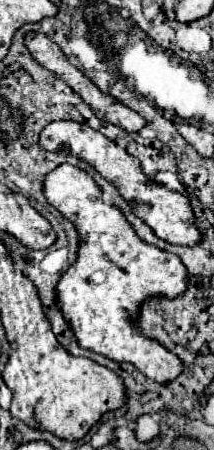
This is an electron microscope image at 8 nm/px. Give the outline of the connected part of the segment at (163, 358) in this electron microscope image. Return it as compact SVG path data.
M60 164L56 170L52 170L44 180L44 194L48 202L58 208L68 220L72 220L80 234L80 250L78 260L66 270L66 274L60 278L56 286L56 294L60 298L60 310L64 318L70 322L70 328L74 330L78 344L82 348L88 348L92 352L98 352L110 360L116 362L130 362L134 364L142 374L156 382L170 382L174 380L182 370L184 362L160 346L154 338L148 338L140 326L138 326L138 314L140 306L152 298L168 298L174 300L182 296L188 290L190 284L190 272L182 264L182 260L166 250L160 250L156 246L146 244L132 228L132 224L126 220L124 212L118 206L110 206L102 200L102 188L94 182L94 178L72 164Z

